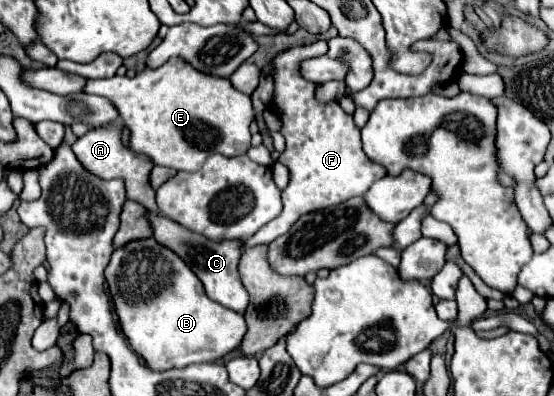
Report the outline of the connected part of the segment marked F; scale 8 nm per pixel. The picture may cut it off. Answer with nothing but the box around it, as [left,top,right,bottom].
[243,42,387,248]

